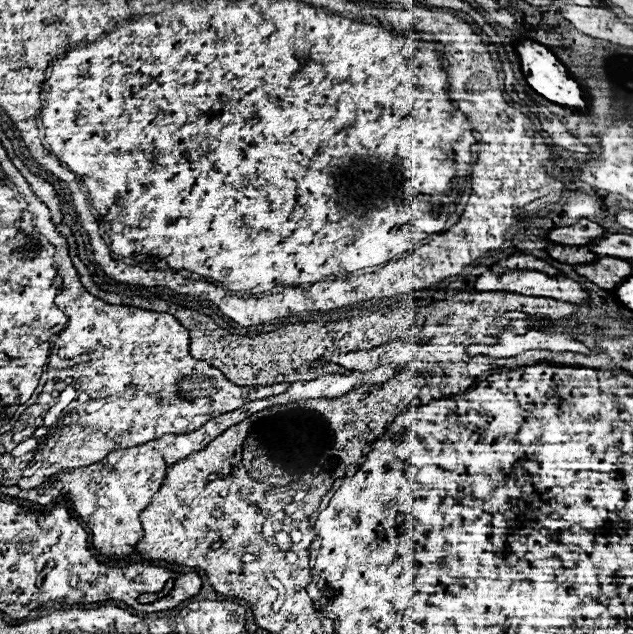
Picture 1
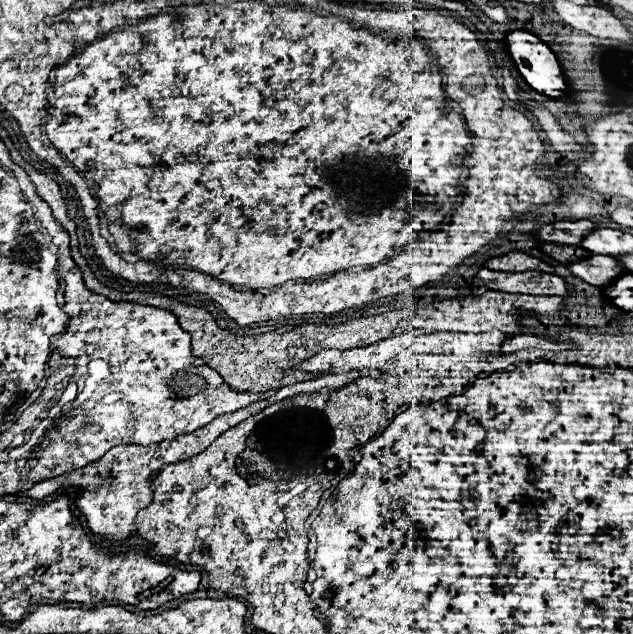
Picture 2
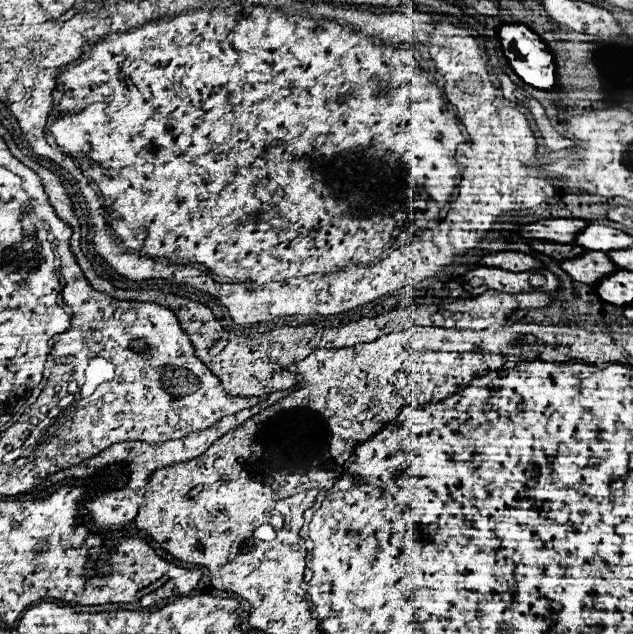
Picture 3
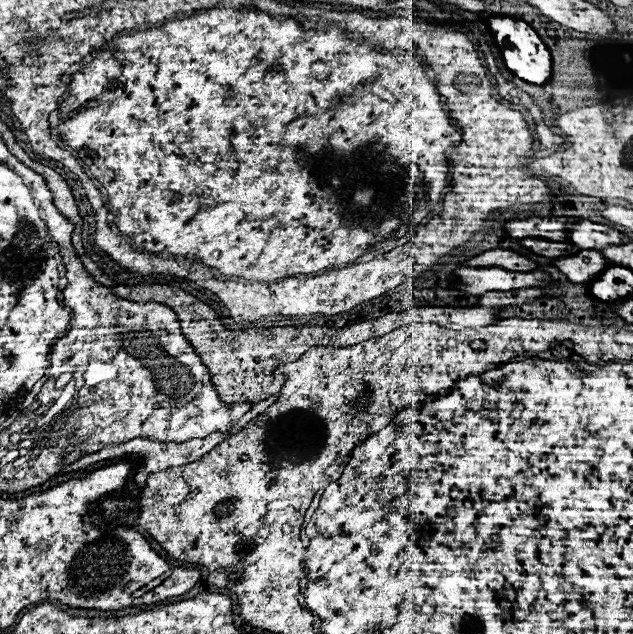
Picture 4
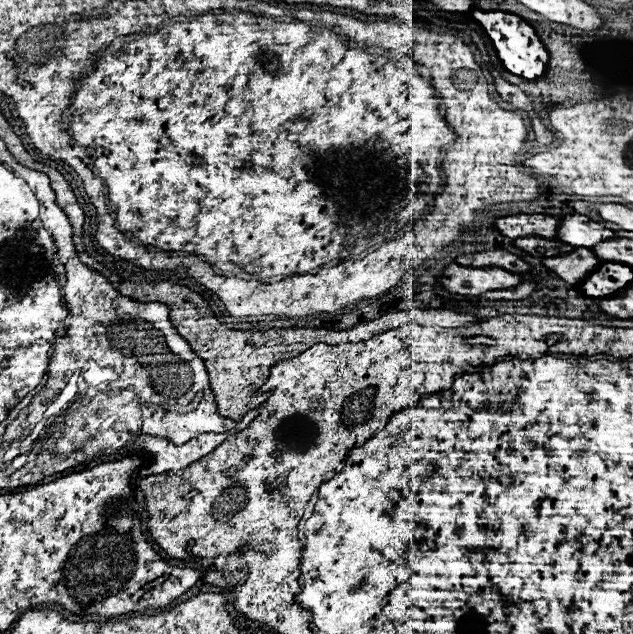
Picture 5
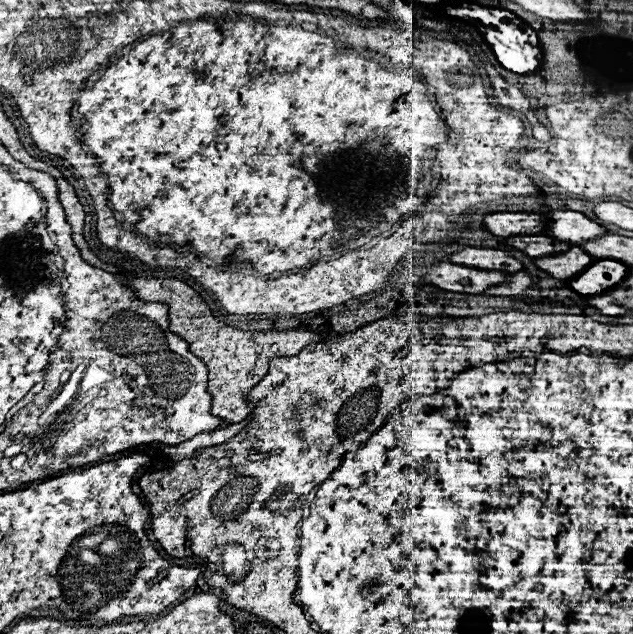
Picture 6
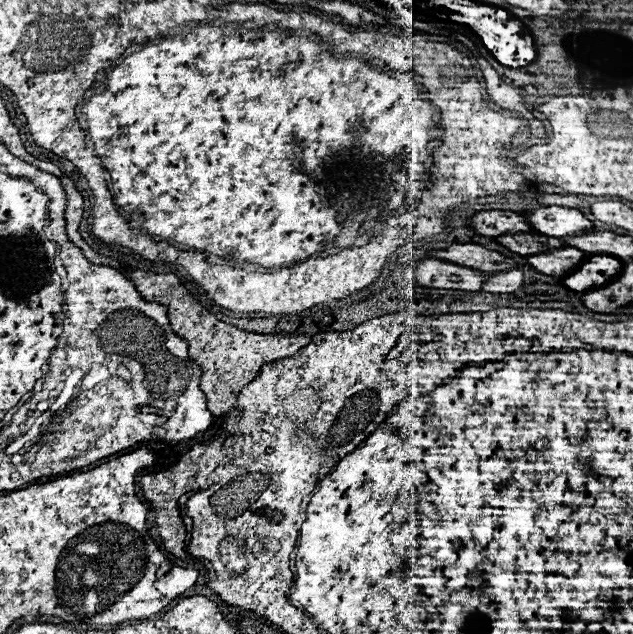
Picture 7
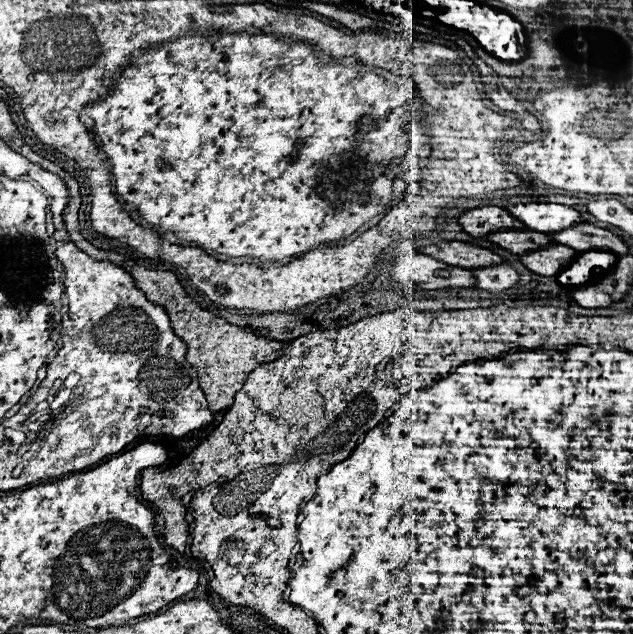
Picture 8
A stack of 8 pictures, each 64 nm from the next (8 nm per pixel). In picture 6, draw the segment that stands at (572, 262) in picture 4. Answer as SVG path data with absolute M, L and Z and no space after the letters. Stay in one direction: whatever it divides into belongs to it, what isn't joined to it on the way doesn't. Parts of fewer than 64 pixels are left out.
M580 246L570 248L568 252L562 252L558 256L542 256L536 260L536 266L548 274L552 274L558 280L574 280L578 274L582 274L594 258L586 254Z

